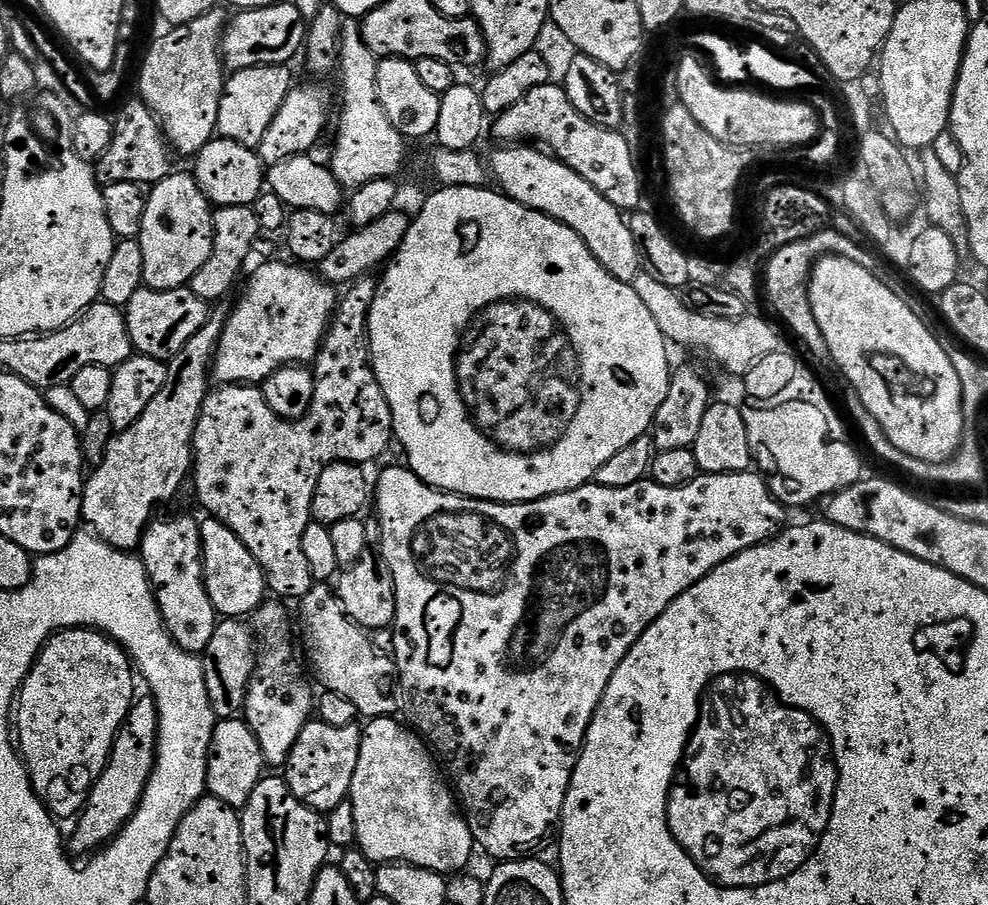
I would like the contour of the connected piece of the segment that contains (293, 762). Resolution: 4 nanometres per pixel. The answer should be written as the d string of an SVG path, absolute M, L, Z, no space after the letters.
M319 718L313 719L298 734L298 742L294 742L294 750L290 750L290 758L283 769L283 779L287 780L288 788L307 808L312 808L315 812L327 814L334 810L342 801L349 799L352 783L354 782L354 770L358 766L358 754L360 753L360 738L362 728L359 723L350 726L330 726L322 722Z

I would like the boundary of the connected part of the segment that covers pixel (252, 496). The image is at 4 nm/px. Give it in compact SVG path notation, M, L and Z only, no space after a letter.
M375 279L358 280L345 291L348 292L345 296L343 293L339 297L336 312L328 325L328 335L314 361L314 402L302 419L293 422L274 414L266 402L263 387L254 384L225 384L209 391L202 402L192 443L196 496L209 517L220 520L238 534L246 550L254 554L258 566L264 571L268 592L284 602L300 601L314 583L310 561L302 550L302 534L306 526L313 523L314 486L318 486L322 470L336 460L379 461L381 454L394 443L390 406L386 394L382 394L382 386L378 386L378 378L372 369L372 353L368 351L368 315L376 286Z

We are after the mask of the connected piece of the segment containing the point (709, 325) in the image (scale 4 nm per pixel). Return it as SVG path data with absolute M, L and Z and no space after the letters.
M648 270L637 271L631 285L638 298L642 298L646 310L650 310L654 323L658 325L658 330L662 330L664 339L669 345L685 344L688 348L701 348L702 351L709 352L718 363L724 364L725 370L732 376L737 378L748 376L750 370L754 370L754 366L762 362L762 358L781 351L782 344L775 326L760 316L746 314L741 320L731 320L698 314L685 306L677 289L662 286L662 282L658 282L658 278L654 278Z

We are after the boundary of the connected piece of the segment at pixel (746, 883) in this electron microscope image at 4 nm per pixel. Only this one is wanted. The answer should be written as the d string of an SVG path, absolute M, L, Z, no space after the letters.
M729 674L718 676L704 690L700 697L700 717L692 736L684 749L682 771L672 785L668 796L668 825L672 836L684 847L684 853L704 871L709 880L722 888L757 888L770 882L778 882L799 870L816 853L817 846L828 829L832 804L836 800L836 755L832 753L832 740L824 727L810 714L784 703L759 676Z

